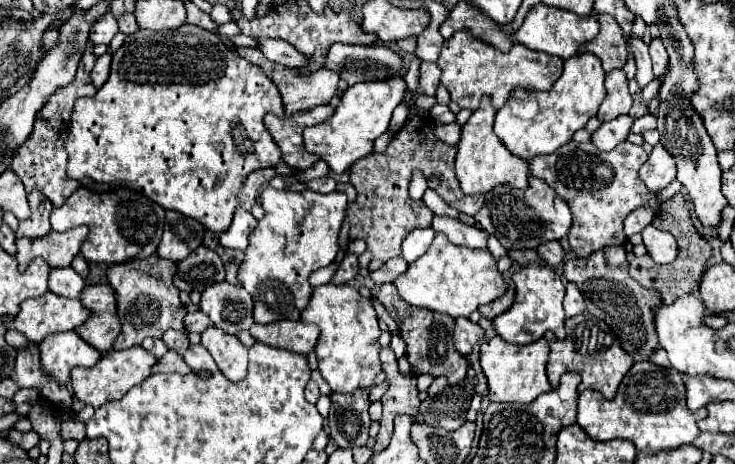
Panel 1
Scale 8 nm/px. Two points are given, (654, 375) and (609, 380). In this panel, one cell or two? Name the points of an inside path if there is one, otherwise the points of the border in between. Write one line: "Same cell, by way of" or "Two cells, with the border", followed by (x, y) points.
Two cells, with the border (580, 393), (591, 389), (600, 392), (606, 399), (613, 399), (619, 389), (621, 380), (623, 380), (625, 374), (629, 372), (634, 364)

